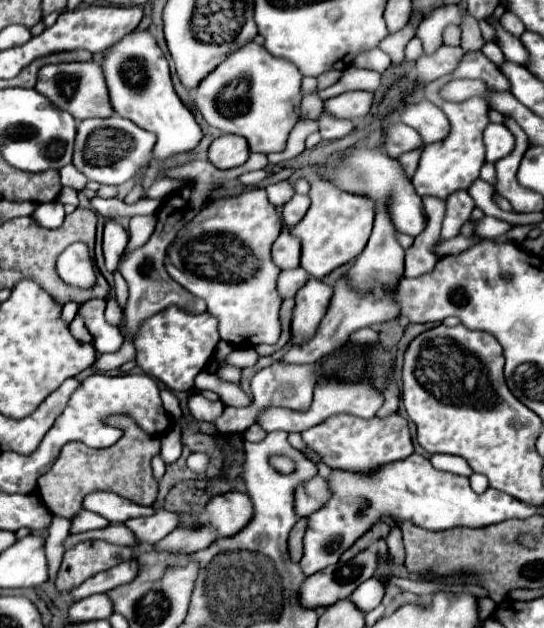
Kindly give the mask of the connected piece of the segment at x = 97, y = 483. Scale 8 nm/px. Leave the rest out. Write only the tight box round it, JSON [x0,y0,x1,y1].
[39,416,161,520]

